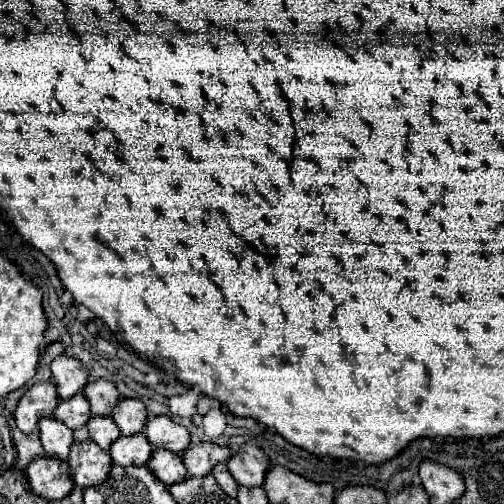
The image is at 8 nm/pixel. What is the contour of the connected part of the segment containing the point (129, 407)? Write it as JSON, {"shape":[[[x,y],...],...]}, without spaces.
{"shape":[[[134,398],[118,400],[118,408],[114,408],[114,412],[112,412],[112,418],[114,418],[116,426],[126,436],[142,432],[146,416],[148,416],[146,406],[140,400],[134,400]]]}

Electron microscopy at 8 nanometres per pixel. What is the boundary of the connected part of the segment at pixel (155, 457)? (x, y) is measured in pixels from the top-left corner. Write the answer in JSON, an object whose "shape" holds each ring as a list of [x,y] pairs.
{"shape":[[[154,448],[146,466],[158,480],[162,480],[168,486],[186,478],[186,468],[182,464],[182,458],[174,452],[166,452],[164,448]]]}

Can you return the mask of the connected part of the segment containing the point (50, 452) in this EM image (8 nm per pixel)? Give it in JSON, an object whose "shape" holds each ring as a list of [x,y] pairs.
{"shape":[[[42,418],[38,424],[38,430],[40,430],[40,442],[44,448],[44,454],[52,458],[68,460],[68,452],[74,442],[72,430],[66,428],[66,424],[62,424],[56,418]]]}

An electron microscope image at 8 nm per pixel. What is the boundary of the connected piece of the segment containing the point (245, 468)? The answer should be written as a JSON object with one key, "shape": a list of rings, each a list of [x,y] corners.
{"shape":[[[244,444],[238,452],[230,456],[226,466],[240,486],[254,488],[254,486],[262,486],[264,482],[268,470],[268,456],[260,448]]]}

